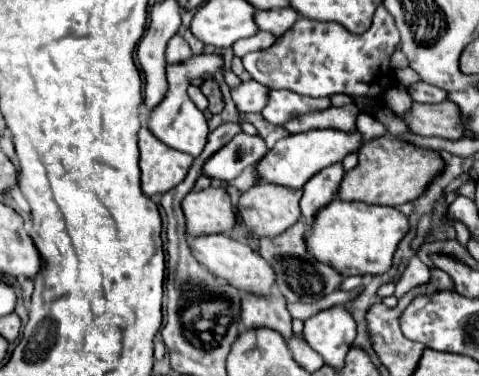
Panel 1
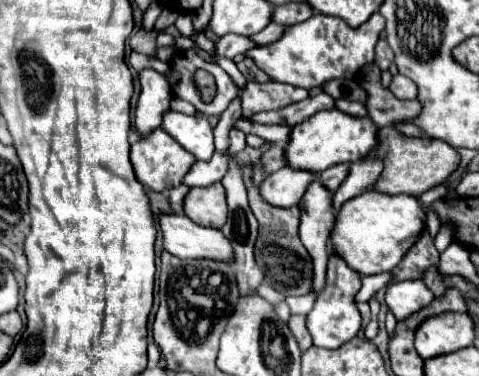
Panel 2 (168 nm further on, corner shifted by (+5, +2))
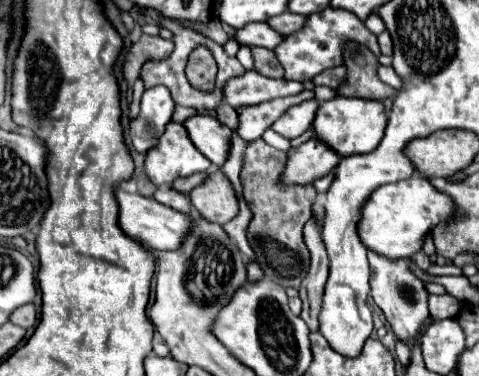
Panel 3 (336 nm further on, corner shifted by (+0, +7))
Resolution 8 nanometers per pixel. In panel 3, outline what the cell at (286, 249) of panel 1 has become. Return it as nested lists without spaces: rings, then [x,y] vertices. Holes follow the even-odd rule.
[[[262,138],[246,144],[240,172],[242,196],[252,210],[252,220],[246,236],[256,254],[256,262],[264,270],[264,276],[276,280],[284,288],[298,288],[310,266],[310,254],[304,244],[302,228],[312,218],[310,208],[316,200],[316,190],[312,184],[284,184],[280,180],[284,166],[286,152],[268,146]]]

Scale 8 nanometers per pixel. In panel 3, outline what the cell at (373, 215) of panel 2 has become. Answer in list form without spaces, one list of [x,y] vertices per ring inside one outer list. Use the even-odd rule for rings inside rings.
[[[412,176],[408,180],[380,186],[364,204],[362,220],[358,224],[360,240],[366,248],[380,252],[388,258],[410,258],[416,254],[426,236],[442,222],[452,220],[458,214],[458,206],[450,196],[438,192],[426,178]]]

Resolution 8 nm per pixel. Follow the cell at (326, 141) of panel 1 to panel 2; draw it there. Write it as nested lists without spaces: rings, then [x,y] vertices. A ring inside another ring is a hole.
[[[339,109],[317,113],[315,117],[295,125],[285,145],[285,165],[295,171],[323,173],[315,167],[331,167],[337,163],[353,163],[363,159],[377,145],[377,125],[371,119],[357,119]]]

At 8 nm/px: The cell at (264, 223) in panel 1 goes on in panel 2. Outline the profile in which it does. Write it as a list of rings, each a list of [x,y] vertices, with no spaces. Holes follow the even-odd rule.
[[[279,169],[273,175],[269,175],[261,185],[259,185],[259,193],[261,197],[273,205],[273,207],[291,207],[291,205],[299,205],[307,185],[315,179],[313,173],[295,173],[293,169]]]

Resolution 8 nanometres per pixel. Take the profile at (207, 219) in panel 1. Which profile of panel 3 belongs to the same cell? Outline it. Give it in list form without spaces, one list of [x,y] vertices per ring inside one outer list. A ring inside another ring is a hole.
[[[212,172],[206,180],[190,192],[192,206],[200,216],[216,224],[226,224],[238,214],[238,198],[232,182],[220,172]]]

